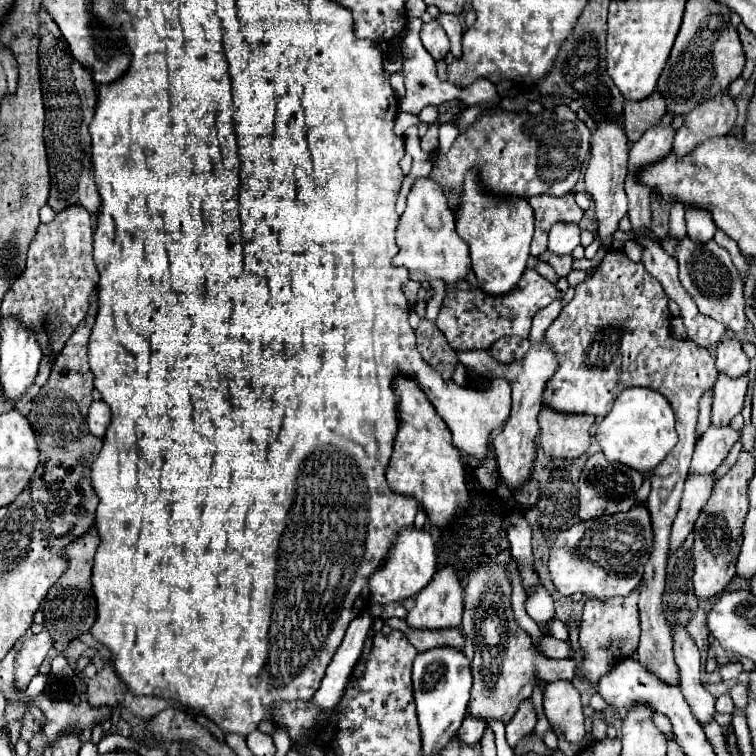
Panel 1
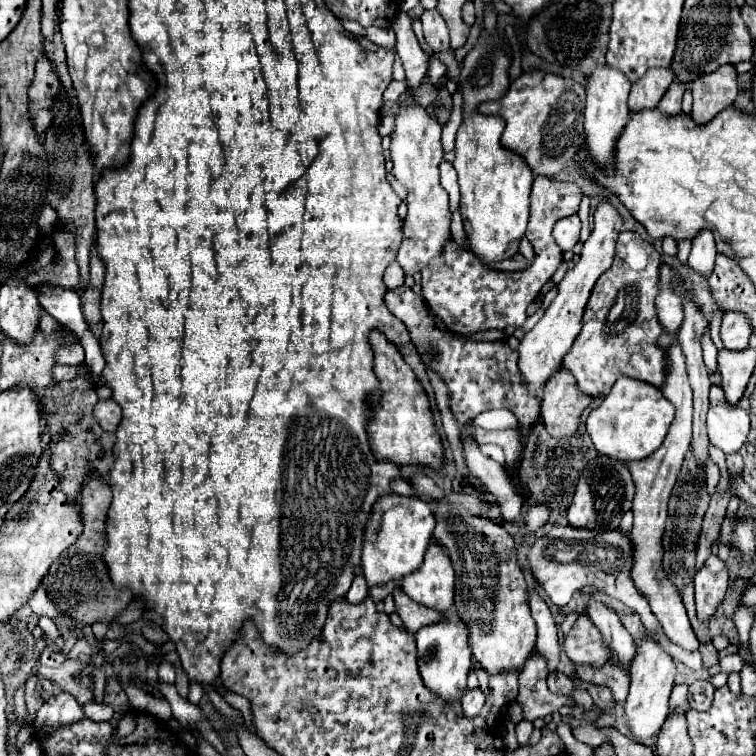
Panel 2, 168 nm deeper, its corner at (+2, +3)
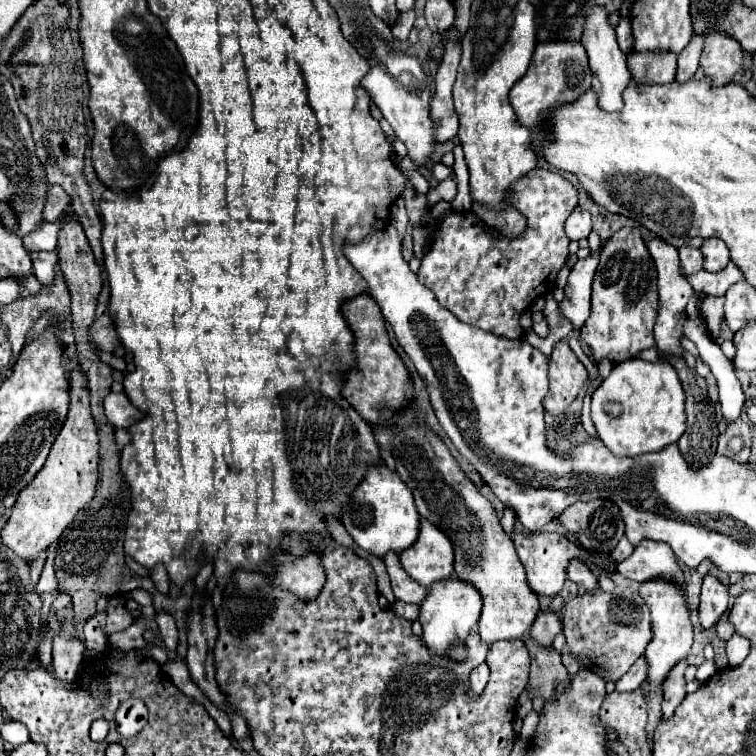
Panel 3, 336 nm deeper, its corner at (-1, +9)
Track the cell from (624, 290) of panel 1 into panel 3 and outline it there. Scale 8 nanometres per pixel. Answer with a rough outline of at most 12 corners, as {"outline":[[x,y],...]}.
{"outline":[[637,229],[601,249],[581,341],[613,365],[653,347],[657,269]]}

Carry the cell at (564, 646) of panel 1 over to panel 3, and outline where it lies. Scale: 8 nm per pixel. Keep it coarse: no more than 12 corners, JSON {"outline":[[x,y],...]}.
{"outline":[[639,591],[581,593],[565,605],[567,649],[619,681],[649,645]]}

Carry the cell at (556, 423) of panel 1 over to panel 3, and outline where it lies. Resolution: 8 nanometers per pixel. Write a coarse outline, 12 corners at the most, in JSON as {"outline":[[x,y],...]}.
{"outline":[[565,341],[549,355],[545,411],[561,415],[589,373]]}

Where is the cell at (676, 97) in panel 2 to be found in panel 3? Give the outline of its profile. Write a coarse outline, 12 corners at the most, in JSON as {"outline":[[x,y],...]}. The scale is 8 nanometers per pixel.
{"outline":[[693,35],[679,53],[677,77],[683,83],[699,67],[703,37]]}

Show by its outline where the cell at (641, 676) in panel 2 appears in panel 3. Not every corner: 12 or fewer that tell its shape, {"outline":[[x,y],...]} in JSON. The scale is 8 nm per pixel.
{"outline":[[673,581],[639,587],[651,611],[647,683],[663,683],[693,643],[687,593]]}

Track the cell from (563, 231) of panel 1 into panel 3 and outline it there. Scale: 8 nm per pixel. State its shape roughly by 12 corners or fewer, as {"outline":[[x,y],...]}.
{"outline":[[577,207],[565,221],[571,241],[589,237],[591,215]]}

